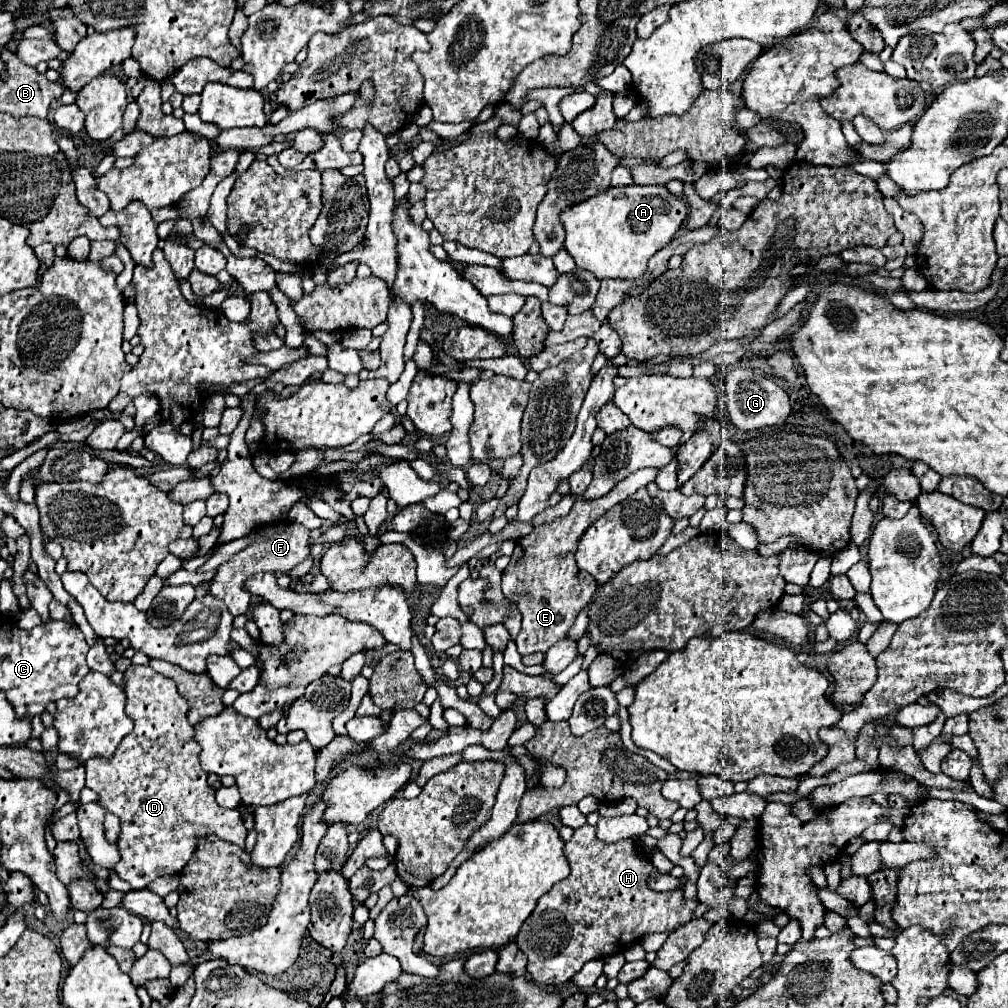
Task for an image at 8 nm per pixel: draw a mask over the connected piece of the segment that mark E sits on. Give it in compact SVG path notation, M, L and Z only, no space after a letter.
M641 468L635 470L631 476L615 484L615 488L601 498L595 500L583 500L575 498L575 504L571 512L563 518L557 518L551 524L533 528L531 534L517 540L515 552L511 556L509 566L503 572L503 594L509 600L515 600L517 610L523 616L521 632L517 634L517 648L519 654L535 654L535 652L547 652L553 644L563 640L573 626L577 614L591 602L597 582L591 574L583 572L575 564L575 548L579 536L609 508L631 496L637 488L643 488L647 482L655 480L661 468Z

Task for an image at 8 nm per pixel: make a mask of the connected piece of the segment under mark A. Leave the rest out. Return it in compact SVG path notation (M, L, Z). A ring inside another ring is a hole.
M617 186L599 192L579 204L567 206L561 212L561 224L565 228L565 250L573 256L577 268L589 270L595 278L639 278L647 270L649 258L661 250L673 234L679 230L687 216L687 206L681 198L673 196L665 186Z

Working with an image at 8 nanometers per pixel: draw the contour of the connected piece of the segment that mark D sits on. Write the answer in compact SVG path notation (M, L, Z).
M129 666L123 674L123 690L127 694L125 712L135 722L135 728L121 740L111 758L93 756L85 762L85 770L87 788L97 792L99 802L121 820L121 834L117 840L121 860L115 864L115 870L133 890L141 890L157 876L179 874L191 858L197 838L215 834L221 840L245 846L247 830L237 810L221 808L215 802L215 790L209 788L207 774L199 768L199 746L191 736L191 724L187 720L189 704L177 692L175 682L157 674L151 666Z

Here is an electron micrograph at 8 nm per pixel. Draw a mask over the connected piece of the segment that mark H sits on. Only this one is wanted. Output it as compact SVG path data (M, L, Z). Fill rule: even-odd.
M581 826L575 830L569 842L565 842L565 856L571 866L571 874L557 882L535 906L531 916L523 922L517 944L527 956L527 972L537 984L563 984L571 980L585 962L595 958L607 958L623 952L629 944L639 942L643 936L655 932L673 932L679 926L687 924L693 918L693 912L699 904L697 898L685 900L683 890L655 892L649 888L651 876L661 876L661 872L645 858L643 850L631 840L619 840L613 844L601 842L597 838L595 826Z

